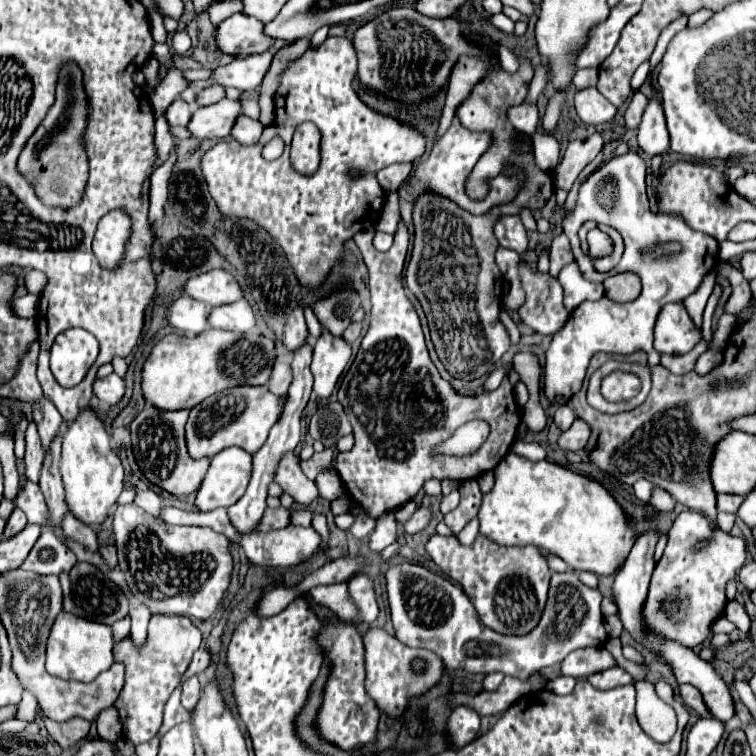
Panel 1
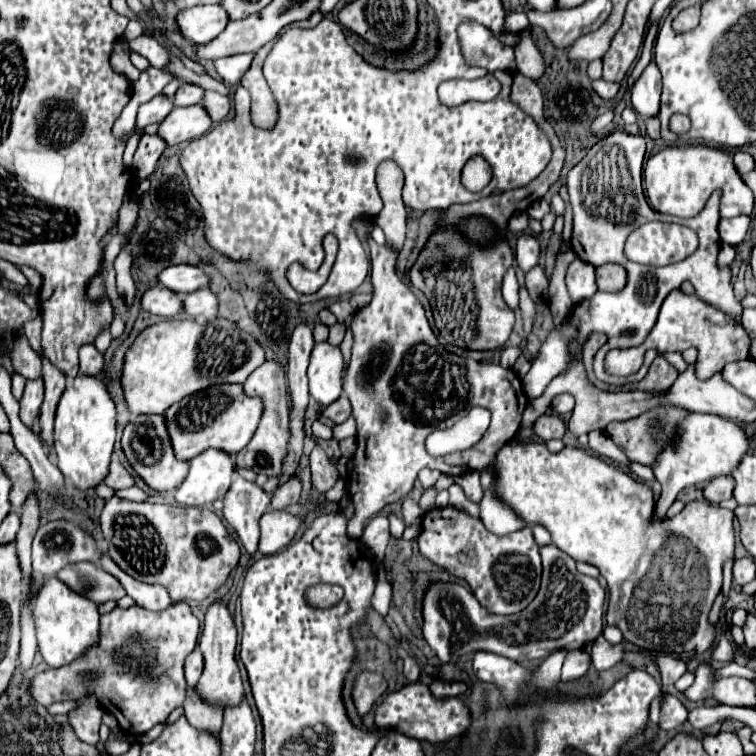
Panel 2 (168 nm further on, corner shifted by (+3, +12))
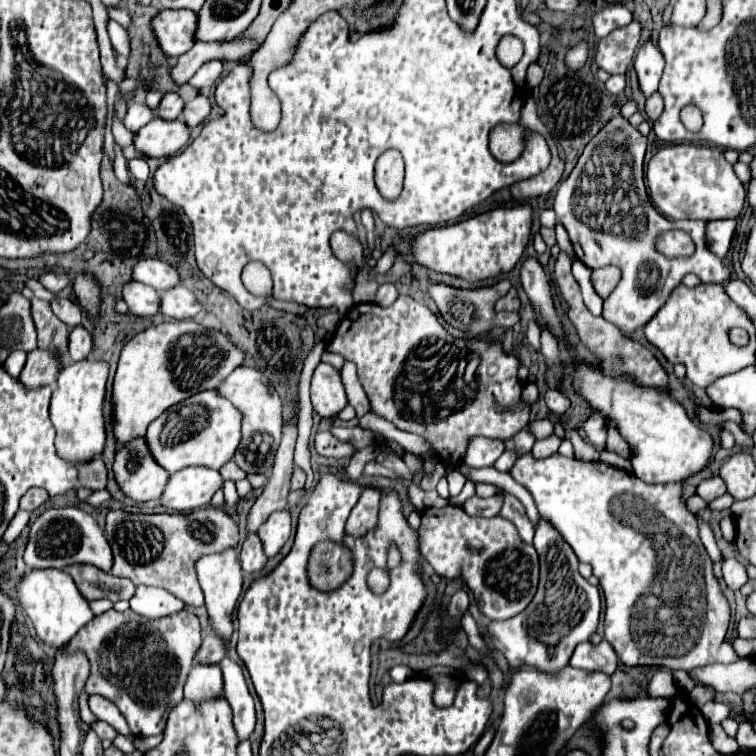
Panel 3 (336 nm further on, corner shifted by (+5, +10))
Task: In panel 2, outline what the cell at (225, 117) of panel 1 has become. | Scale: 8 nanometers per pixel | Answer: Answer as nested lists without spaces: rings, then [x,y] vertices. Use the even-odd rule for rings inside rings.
[[[195,104],[195,106],[187,106],[187,108],[175,108],[163,122],[159,128],[159,136],[169,144],[181,144],[187,140],[195,140],[199,136],[203,136],[205,132],[209,132],[209,128],[213,126],[211,116],[207,114],[203,104]]]

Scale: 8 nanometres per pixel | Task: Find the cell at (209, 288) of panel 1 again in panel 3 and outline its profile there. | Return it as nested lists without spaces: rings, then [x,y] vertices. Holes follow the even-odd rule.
[[[147,258],[147,260],[139,260],[133,266],[133,280],[147,284],[151,288],[155,288],[157,292],[163,292],[175,284],[179,284],[179,274],[173,266],[169,266],[167,262],[159,260],[159,258]]]

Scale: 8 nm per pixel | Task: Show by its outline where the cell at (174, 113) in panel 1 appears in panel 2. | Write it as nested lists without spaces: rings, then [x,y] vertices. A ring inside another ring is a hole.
[[[159,94],[159,96],[151,98],[149,102],[141,104],[139,114],[137,114],[137,126],[143,130],[143,128],[149,126],[149,124],[161,122],[161,120],[165,120],[165,116],[169,116],[169,112],[171,112],[173,108],[175,108],[173,98],[169,98],[169,96],[165,96],[165,94]]]

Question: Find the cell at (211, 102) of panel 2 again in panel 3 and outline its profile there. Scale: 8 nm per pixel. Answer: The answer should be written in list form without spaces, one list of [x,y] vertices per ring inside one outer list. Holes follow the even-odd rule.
[[[195,96],[193,100],[189,100],[183,108],[183,122],[189,126],[189,128],[195,128],[199,126],[201,122],[205,122],[205,118],[209,116],[211,112],[211,102],[207,96]]]

